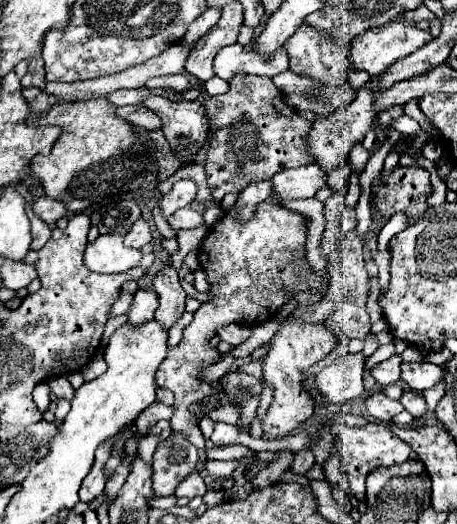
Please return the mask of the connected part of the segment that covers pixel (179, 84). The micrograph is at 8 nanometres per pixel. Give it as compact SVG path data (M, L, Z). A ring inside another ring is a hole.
M176 73L176 75L160 75L160 77L152 77L148 81L148 87L172 87L178 93L184 93L188 89L188 77L184 73Z

